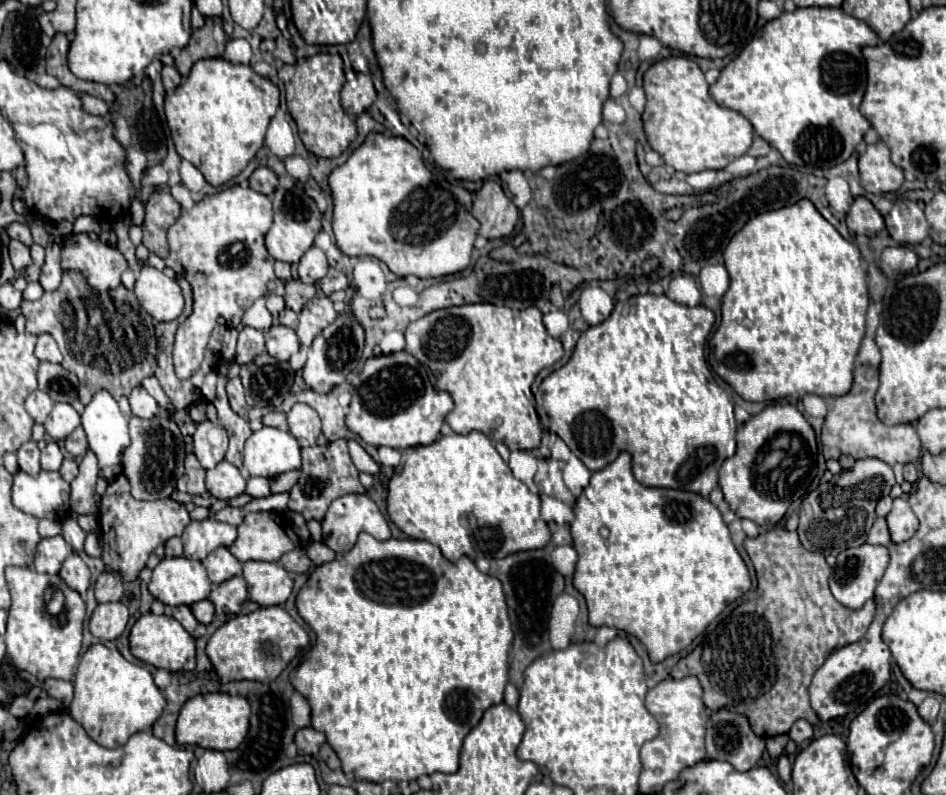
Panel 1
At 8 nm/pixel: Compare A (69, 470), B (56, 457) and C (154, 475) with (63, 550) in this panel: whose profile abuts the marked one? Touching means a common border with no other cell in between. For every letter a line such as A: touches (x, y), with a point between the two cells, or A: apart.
A: apart
B: apart
C: apart

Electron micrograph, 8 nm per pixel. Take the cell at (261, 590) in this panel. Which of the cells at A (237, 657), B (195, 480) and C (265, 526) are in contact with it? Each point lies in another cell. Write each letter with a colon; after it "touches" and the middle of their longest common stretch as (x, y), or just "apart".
A: touches (272, 605)
B: apart
C: touches (261, 560)

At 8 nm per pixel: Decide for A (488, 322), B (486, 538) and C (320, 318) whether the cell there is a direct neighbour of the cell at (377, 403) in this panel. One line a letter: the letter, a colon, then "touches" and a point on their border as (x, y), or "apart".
A: touches (449, 395)
B: touches (421, 445)
C: apart

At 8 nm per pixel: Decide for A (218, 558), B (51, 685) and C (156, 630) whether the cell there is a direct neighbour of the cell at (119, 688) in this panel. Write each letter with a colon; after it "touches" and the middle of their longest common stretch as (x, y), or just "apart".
A: apart
B: touches (72, 695)
C: touches (141, 663)

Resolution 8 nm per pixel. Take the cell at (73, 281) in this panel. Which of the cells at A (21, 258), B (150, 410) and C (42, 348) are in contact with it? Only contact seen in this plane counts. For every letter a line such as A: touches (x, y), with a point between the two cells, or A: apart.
A: apart
B: touches (132, 389)
C: touches (56, 342)

